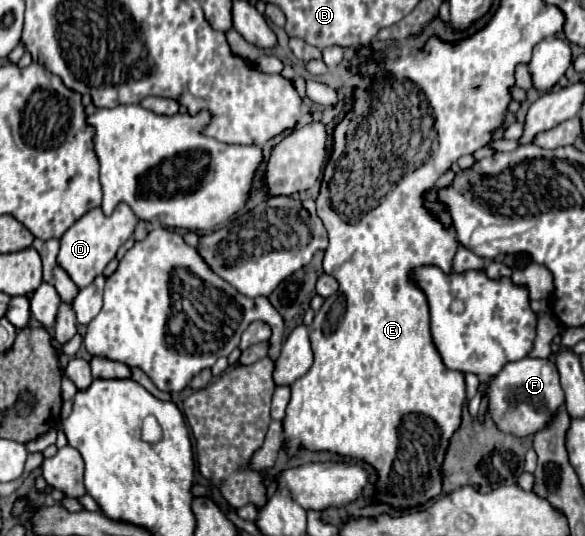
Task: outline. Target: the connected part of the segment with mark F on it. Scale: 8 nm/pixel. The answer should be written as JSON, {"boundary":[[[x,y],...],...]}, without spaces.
{"boundary":[[[522,358],[518,362],[506,364],[494,378],[490,386],[490,414],[496,426],[504,432],[516,436],[528,436],[542,430],[558,406],[564,402],[564,392],[558,382],[558,372],[552,360],[538,360],[538,358]]]}

